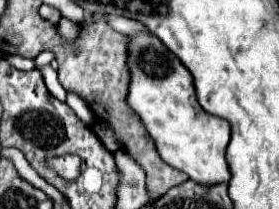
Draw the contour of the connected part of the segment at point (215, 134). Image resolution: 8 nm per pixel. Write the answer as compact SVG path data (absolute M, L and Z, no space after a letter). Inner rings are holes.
M139 34L129 40L129 70L131 70L131 84L129 84L129 106L139 114L141 122L145 124L147 132L155 140L159 156L173 168L185 172L193 182L201 186L213 186L223 184L231 180L231 172L225 160L225 148L229 144L229 122L221 120L217 116L207 114L195 96L193 76L191 72L181 64L181 60L163 46L163 42L157 36L151 34Z

